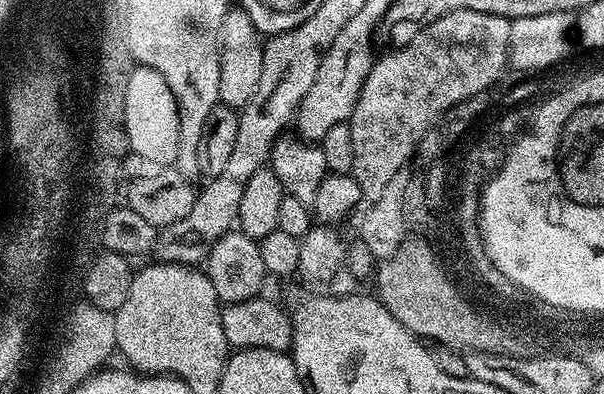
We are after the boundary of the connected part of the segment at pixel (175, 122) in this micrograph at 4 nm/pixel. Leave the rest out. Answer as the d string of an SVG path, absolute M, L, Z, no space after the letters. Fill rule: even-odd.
M137 63L132 66L127 79L126 138L133 153L146 157L149 163L173 163L177 160L179 147L179 115L177 100L167 87L167 79L150 65Z

